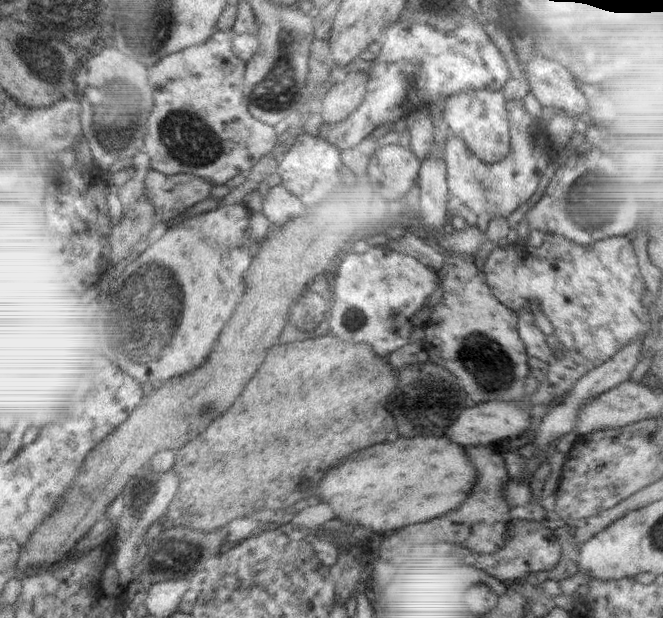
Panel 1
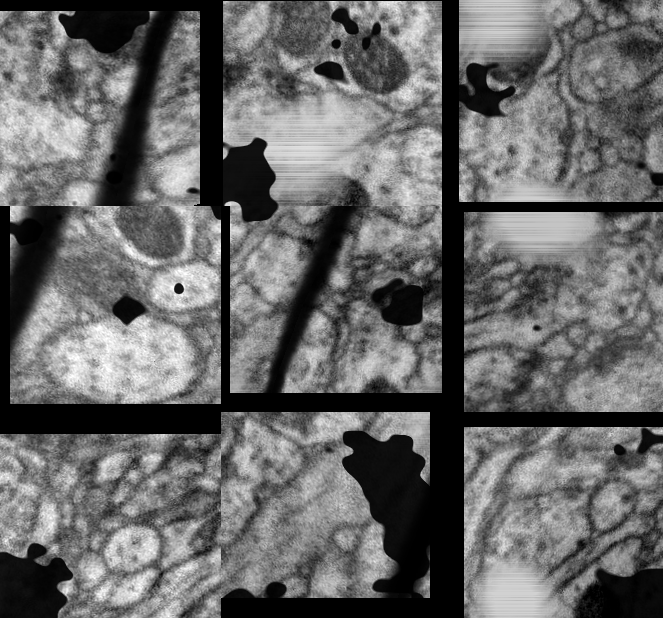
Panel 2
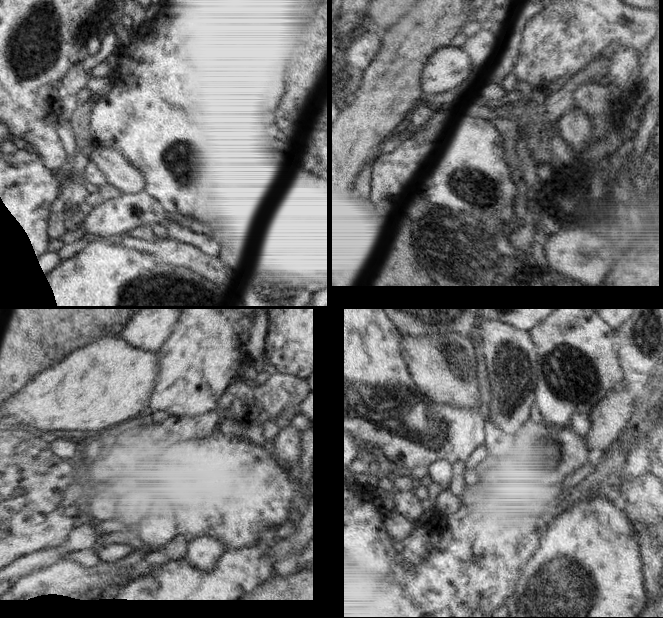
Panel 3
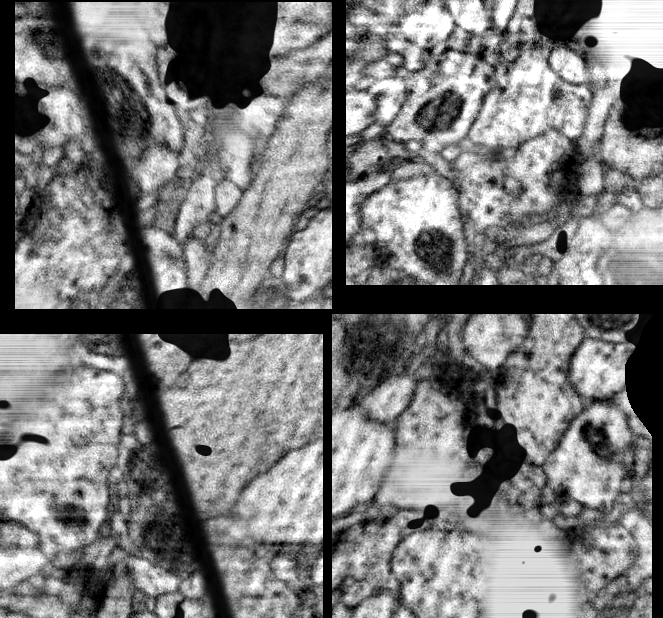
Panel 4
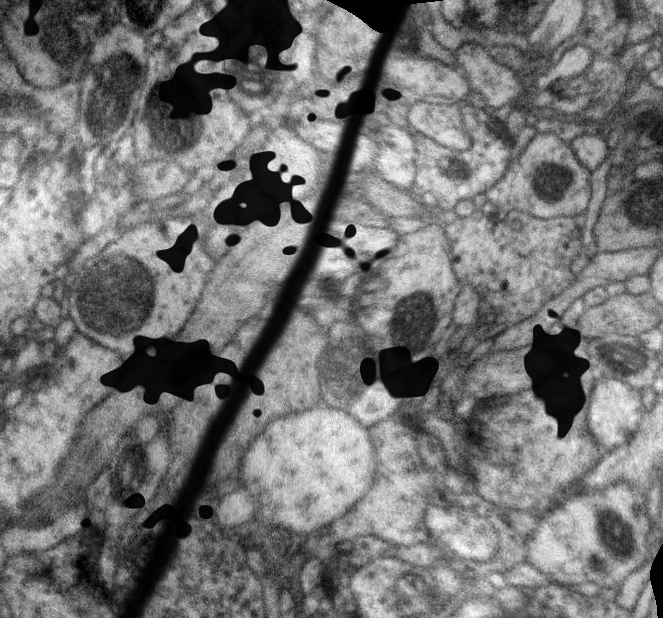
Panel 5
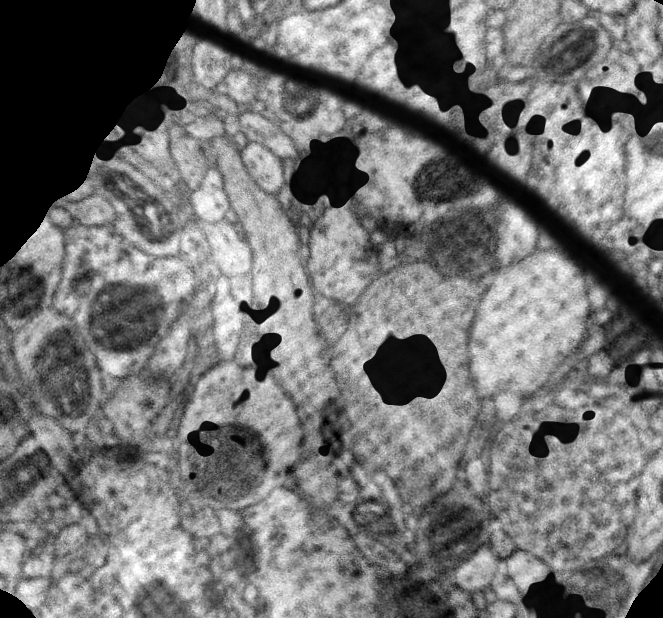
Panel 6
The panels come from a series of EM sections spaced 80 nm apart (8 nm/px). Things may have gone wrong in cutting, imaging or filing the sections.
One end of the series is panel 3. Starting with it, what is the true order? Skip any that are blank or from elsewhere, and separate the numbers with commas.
3, 4, 6, 5, 1, 2

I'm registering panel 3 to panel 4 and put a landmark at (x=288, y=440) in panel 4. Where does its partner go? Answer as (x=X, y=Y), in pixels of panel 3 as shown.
(x=65, y=341)

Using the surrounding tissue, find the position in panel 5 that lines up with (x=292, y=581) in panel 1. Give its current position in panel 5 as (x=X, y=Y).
(x=220, y=586)

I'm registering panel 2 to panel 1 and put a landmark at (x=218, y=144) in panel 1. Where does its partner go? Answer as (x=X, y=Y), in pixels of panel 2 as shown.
(x=404, y=65)

